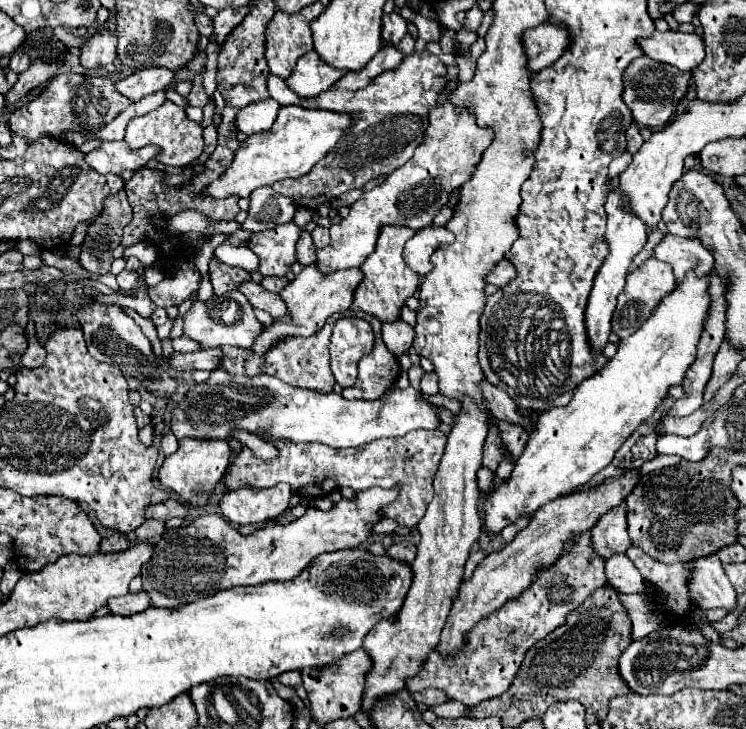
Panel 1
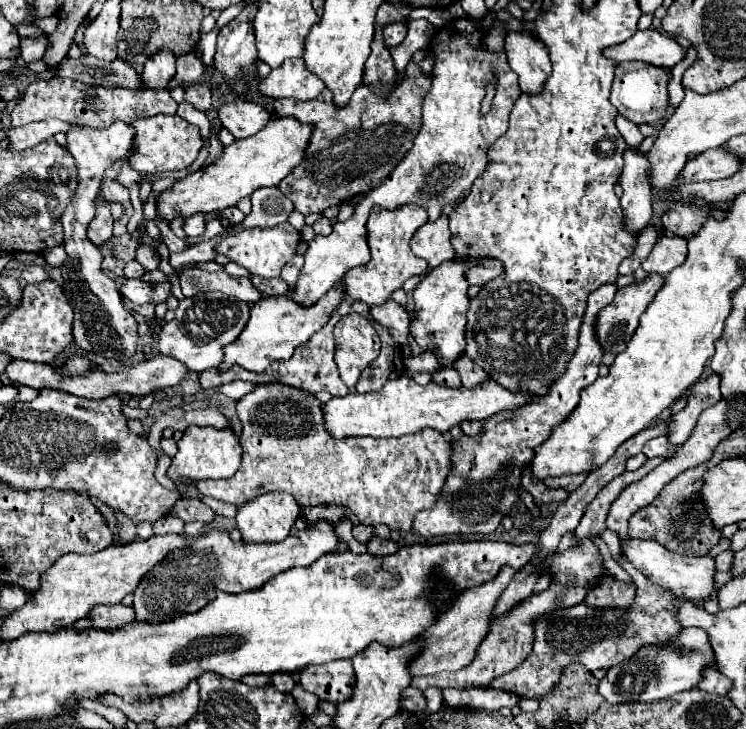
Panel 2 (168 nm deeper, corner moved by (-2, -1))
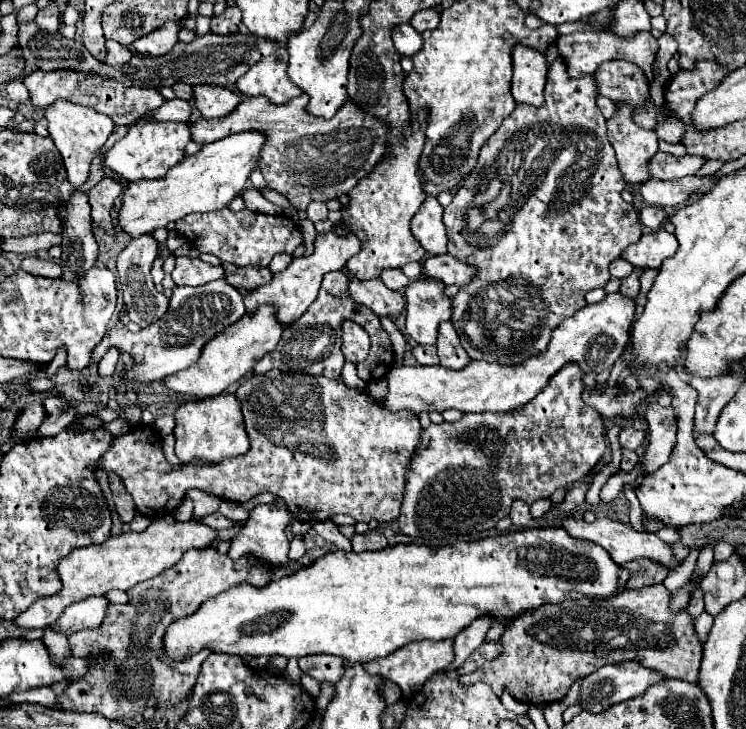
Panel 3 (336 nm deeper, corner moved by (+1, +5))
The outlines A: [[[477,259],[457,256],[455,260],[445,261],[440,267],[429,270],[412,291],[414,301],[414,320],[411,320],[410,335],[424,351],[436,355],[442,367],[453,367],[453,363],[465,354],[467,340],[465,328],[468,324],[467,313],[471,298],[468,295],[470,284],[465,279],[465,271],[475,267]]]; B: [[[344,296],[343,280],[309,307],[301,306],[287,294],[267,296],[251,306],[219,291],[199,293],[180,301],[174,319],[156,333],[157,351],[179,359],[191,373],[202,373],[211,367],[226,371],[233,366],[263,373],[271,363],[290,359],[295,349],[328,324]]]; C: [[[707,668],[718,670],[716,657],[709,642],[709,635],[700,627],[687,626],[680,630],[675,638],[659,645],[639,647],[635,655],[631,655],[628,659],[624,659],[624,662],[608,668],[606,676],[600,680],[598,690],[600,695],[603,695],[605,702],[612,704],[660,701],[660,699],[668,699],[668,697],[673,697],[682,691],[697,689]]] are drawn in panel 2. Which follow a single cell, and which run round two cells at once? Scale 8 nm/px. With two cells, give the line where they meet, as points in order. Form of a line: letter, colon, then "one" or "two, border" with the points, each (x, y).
A: one
B: two, border (251, 306), (247, 322), (232, 342), (222, 350), (223, 358), (219, 366)
C: one

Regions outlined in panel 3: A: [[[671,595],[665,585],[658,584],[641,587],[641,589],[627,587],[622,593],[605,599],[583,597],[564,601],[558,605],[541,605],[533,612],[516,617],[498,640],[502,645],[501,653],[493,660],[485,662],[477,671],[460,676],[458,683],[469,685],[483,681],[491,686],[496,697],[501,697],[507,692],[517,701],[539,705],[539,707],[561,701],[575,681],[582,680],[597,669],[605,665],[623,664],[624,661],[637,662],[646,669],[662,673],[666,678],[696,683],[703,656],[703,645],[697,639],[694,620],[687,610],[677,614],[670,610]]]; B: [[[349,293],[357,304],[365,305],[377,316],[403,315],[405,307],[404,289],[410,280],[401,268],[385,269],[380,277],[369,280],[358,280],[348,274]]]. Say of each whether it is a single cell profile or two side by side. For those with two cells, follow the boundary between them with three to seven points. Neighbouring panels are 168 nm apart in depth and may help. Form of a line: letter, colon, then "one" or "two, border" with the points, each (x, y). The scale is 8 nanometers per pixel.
A: one
B: two, border (380, 277), (380, 280), (388, 288), (402, 293)

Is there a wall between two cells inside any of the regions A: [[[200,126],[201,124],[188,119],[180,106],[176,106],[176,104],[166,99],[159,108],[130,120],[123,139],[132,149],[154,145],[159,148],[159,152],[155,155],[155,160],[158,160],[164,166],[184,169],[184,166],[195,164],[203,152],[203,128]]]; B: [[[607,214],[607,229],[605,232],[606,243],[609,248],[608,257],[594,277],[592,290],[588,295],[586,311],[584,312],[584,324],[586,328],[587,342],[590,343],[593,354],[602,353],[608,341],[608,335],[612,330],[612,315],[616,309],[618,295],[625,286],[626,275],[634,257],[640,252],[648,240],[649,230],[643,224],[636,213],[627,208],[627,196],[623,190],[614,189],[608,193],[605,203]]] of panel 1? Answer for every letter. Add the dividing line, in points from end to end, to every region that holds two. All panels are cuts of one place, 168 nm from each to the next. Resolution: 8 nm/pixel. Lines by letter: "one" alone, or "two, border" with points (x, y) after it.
A: one
B: one

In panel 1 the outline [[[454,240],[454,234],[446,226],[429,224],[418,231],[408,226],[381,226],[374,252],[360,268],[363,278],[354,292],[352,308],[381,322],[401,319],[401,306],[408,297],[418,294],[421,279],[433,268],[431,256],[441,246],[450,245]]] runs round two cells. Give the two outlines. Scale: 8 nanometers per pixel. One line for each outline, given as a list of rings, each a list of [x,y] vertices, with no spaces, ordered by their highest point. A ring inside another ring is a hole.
[[[429,224],[422,230],[415,231],[414,236],[406,241],[404,259],[421,278],[431,272],[431,256],[444,245],[454,243],[455,236],[446,226]]]
[[[381,226],[374,252],[361,266],[362,282],[354,292],[353,305],[357,311],[378,318],[381,322],[392,322],[401,319],[399,310],[408,297],[418,294],[421,277],[409,268],[404,259],[406,241],[414,236],[415,230],[408,226]]]

